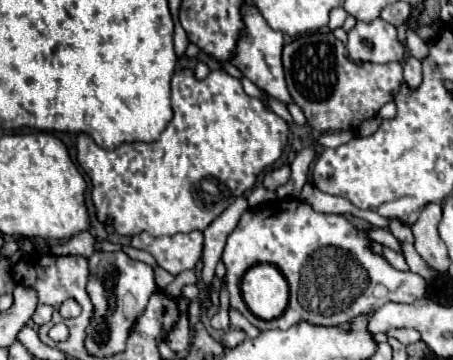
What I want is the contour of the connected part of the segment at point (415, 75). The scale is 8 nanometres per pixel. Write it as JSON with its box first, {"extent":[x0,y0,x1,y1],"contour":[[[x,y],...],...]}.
{"extent":[404,55,422,87],"contour":[[[408,55],[406,61],[404,61],[404,81],[406,81],[410,87],[418,87],[420,81],[422,81],[420,61],[414,59],[412,55]]]}

